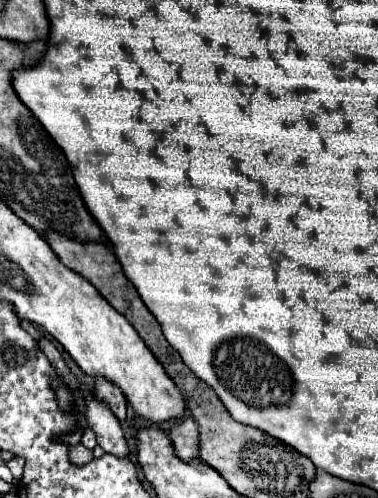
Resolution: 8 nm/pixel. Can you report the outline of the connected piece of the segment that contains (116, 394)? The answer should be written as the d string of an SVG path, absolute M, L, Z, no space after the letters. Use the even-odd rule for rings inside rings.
M97 378L95 380L95 396L111 408L111 412L119 418L119 422L125 422L127 402L125 402L125 396L121 394L121 390L117 386L113 386L109 380Z

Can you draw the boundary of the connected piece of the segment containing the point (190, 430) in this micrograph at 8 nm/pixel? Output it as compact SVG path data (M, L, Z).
M185 416L179 424L175 424L171 428L171 434L169 434L175 450L177 450L177 456L185 462L191 462L191 460L201 460L199 456L199 430L197 430L197 422L191 418L191 416Z

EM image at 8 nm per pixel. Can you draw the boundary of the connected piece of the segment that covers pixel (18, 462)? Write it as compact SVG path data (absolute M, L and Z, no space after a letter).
M13 456L13 458L7 462L7 466L9 466L9 470L11 470L11 474L13 474L13 480L15 480L15 482L19 482L19 480L21 480L23 464L25 464L25 460L23 460L21 456Z

